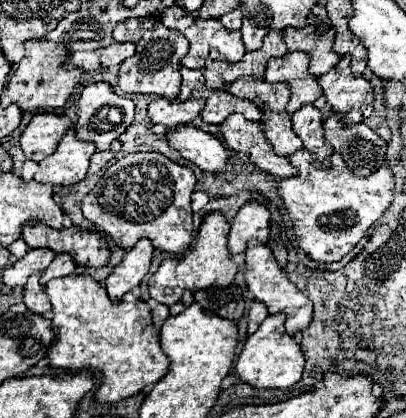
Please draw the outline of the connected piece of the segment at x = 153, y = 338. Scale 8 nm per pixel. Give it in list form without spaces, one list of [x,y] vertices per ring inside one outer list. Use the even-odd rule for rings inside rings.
[[[71,274],[47,284],[53,302],[55,340],[47,358],[53,368],[83,370],[93,368],[103,374],[103,384],[95,394],[97,402],[117,402],[159,382],[169,372],[169,358],[161,350],[159,332],[151,322],[151,310],[135,294],[125,294],[113,302],[107,290],[91,276]],[[137,306],[137,308],[135,308]]]

